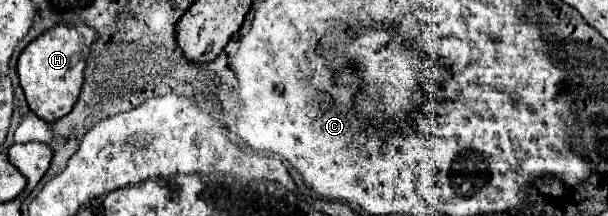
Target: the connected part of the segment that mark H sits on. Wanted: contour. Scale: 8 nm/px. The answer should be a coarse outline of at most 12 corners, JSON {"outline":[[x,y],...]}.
{"outline":[[58,24],[18,58],[28,106],[46,122],[82,90],[96,30]]}

